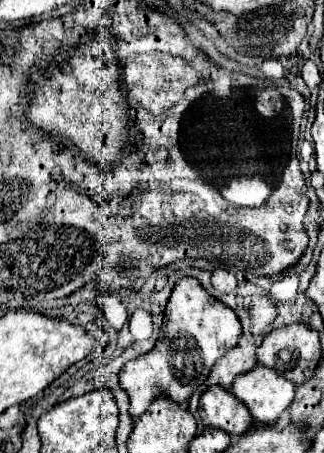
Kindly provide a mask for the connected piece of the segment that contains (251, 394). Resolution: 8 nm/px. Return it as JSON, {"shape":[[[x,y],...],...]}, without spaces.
{"shape":[[[257,365],[233,381],[231,393],[249,407],[257,423],[273,425],[279,415],[293,403],[295,385],[287,379],[281,379],[277,371],[269,371],[269,367]]]}

